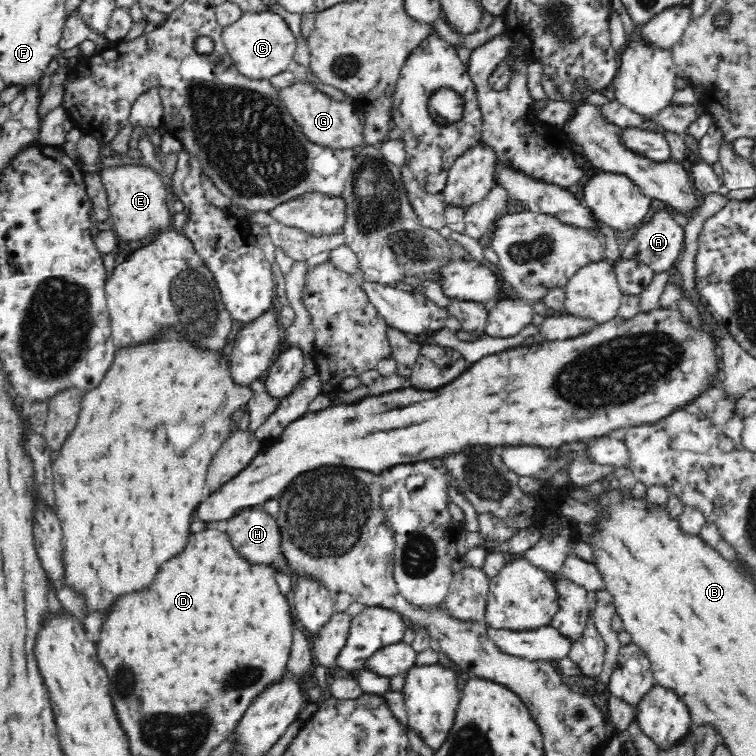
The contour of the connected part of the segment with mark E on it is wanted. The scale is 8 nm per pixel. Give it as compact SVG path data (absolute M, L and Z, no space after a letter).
M144 164L102 165L99 170L100 182L107 192L112 230L120 236L120 240L131 242L150 238L172 222L168 209L170 189L164 173Z

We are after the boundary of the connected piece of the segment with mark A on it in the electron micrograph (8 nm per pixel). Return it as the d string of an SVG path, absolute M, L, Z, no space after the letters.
M665 205L627 240L620 256L647 264L655 274L674 268L684 248L684 229L674 220L673 209Z

